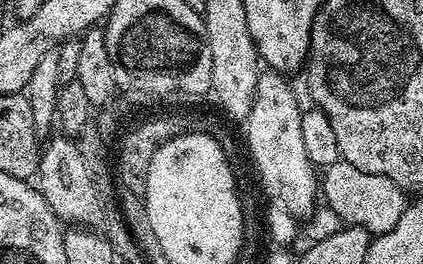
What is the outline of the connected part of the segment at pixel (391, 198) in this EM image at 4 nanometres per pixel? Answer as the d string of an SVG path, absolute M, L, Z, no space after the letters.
M345 161L326 167L321 178L321 194L324 203L333 208L346 225L362 226L372 235L384 234L397 224L407 205L406 193L387 176L361 172Z

